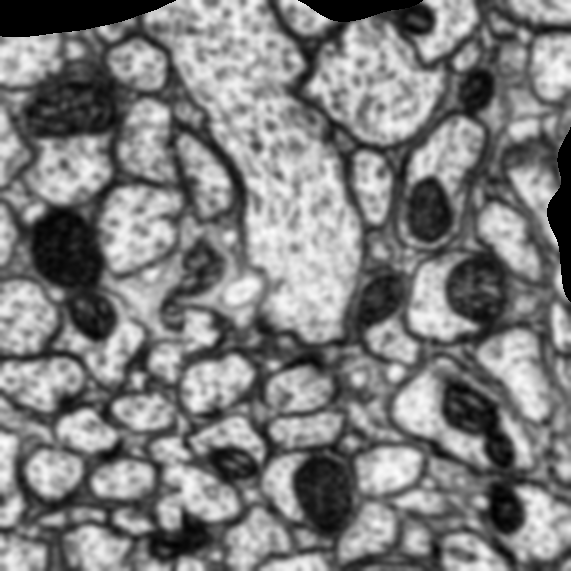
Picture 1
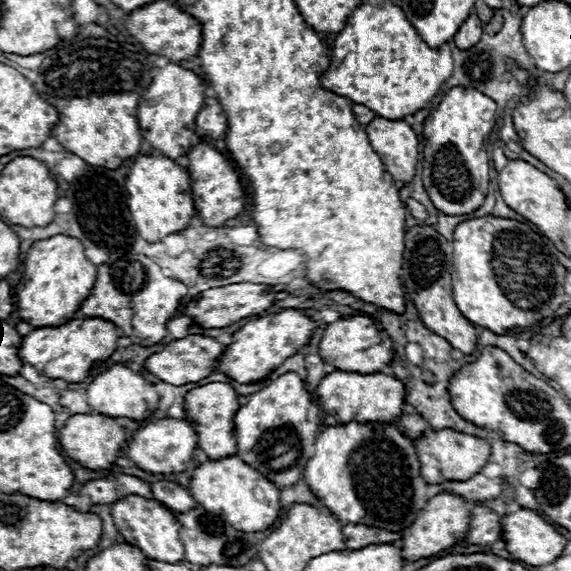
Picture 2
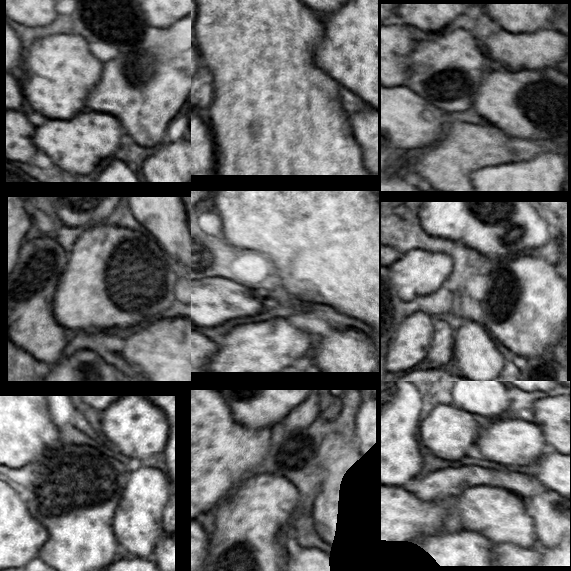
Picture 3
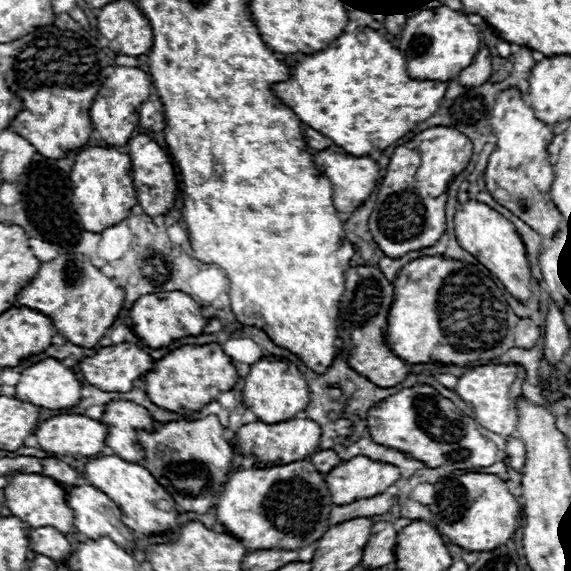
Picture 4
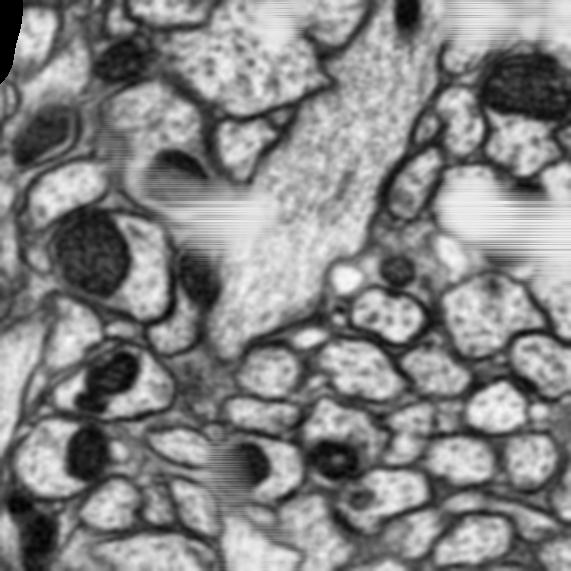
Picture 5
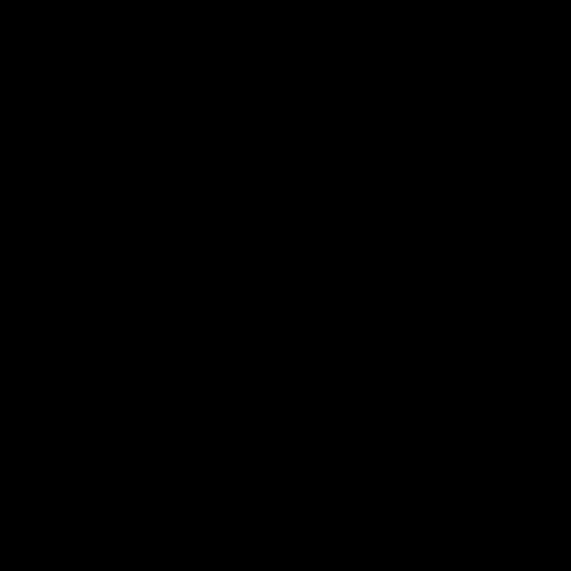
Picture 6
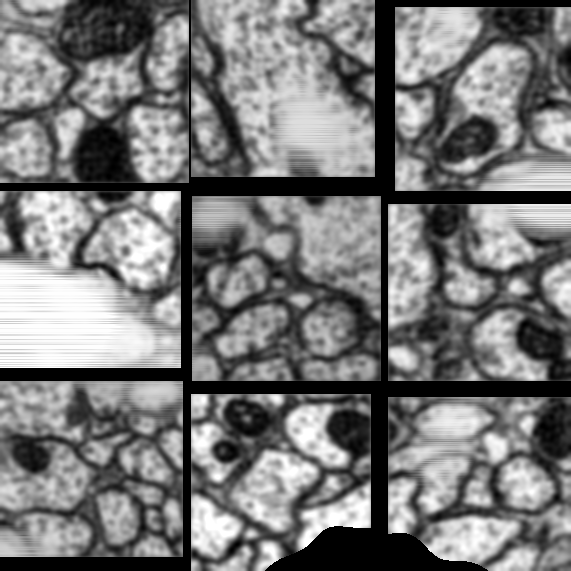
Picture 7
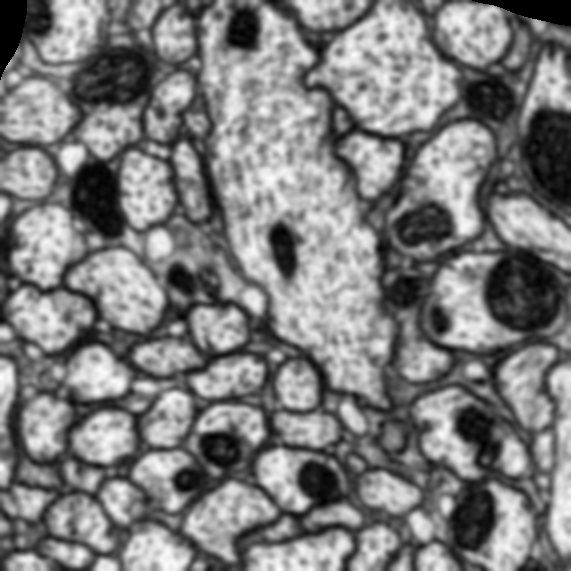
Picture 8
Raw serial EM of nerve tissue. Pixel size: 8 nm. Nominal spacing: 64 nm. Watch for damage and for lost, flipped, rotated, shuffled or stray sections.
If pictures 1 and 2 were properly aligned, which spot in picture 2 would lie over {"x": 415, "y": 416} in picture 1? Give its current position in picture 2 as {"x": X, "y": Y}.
{"x": 479, "y": 407}

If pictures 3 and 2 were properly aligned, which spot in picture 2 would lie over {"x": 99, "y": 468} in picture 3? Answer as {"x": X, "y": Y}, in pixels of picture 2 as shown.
{"x": 117, "y": 60}

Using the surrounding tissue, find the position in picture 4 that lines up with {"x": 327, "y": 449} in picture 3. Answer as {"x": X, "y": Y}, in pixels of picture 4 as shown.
{"x": 501, "y": 111}

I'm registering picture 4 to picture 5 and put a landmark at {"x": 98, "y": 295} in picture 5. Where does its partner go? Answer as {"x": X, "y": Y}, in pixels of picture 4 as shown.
{"x": 465, "y": 351}

